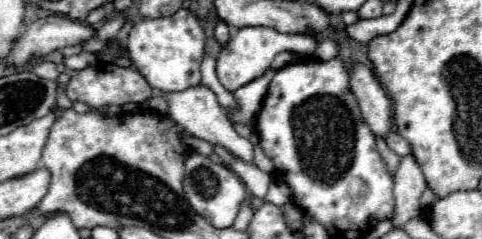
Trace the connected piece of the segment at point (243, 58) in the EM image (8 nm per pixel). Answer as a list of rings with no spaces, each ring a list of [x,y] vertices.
[[[241,27],[221,47],[221,53],[217,57],[217,77],[225,89],[235,93],[241,85],[247,85],[249,81],[261,77],[271,67],[271,61],[277,53],[291,51],[297,55],[313,55],[315,49],[317,43],[307,35],[285,35],[271,27]]]

